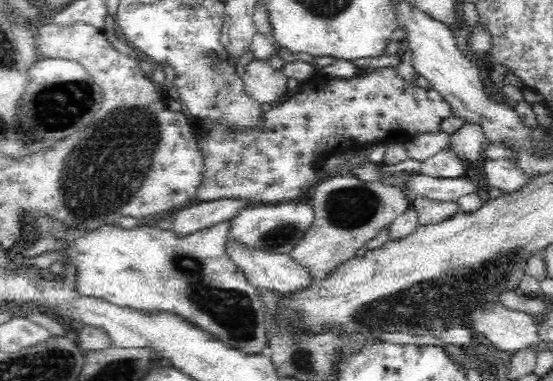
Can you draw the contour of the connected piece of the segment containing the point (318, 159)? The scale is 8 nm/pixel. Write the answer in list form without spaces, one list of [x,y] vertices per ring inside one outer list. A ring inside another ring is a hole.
[[[380,67],[365,75],[355,75],[340,81],[328,81],[318,73],[299,84],[299,93],[284,102],[273,103],[272,108],[266,112],[261,111],[259,122],[254,125],[236,127],[220,121],[202,124],[189,117],[188,126],[198,144],[203,161],[194,199],[196,203],[222,198],[242,198],[256,204],[271,205],[302,201],[309,197],[310,192],[323,178],[323,164],[330,158],[350,150],[361,152],[366,146],[390,143],[405,145],[426,134],[444,134],[446,131],[442,124],[457,116],[453,106],[438,90],[411,86],[391,67]]]

